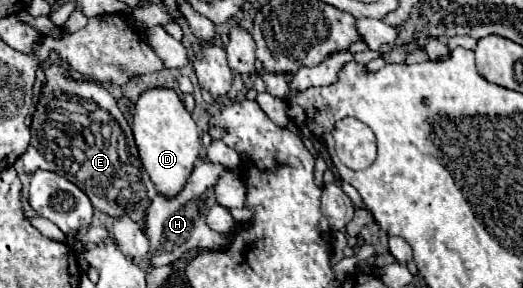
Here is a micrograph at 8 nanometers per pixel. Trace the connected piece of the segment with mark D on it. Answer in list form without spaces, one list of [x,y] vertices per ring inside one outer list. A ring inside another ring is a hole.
[[[153,88],[143,92],[135,104],[133,134],[143,168],[147,170],[157,192],[167,198],[175,198],[185,188],[201,152],[199,128],[185,104],[179,100],[177,92],[169,88]]]

